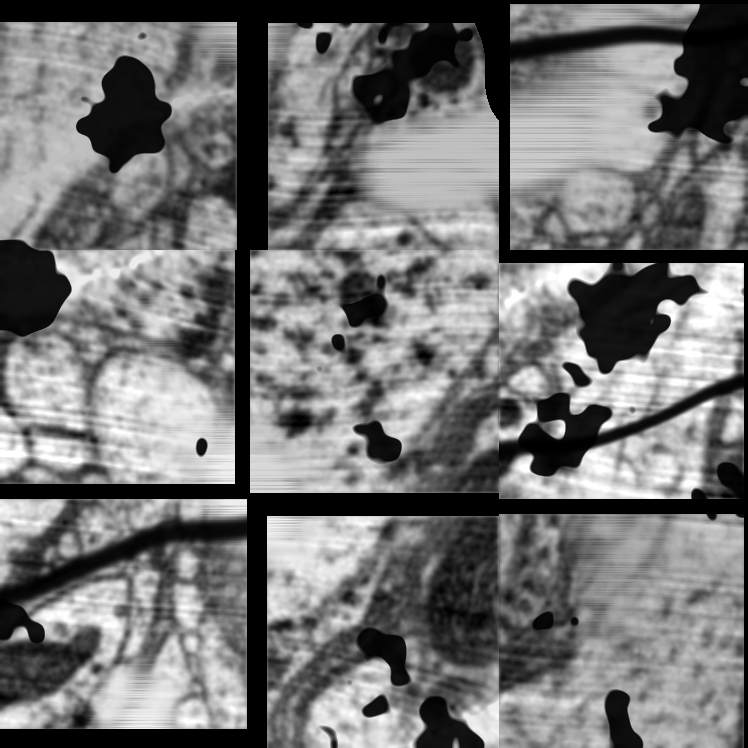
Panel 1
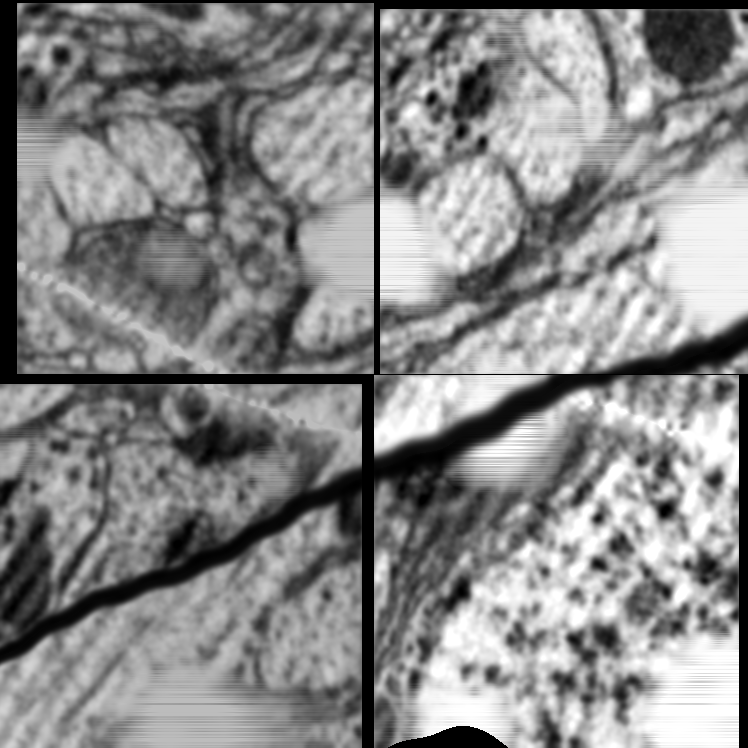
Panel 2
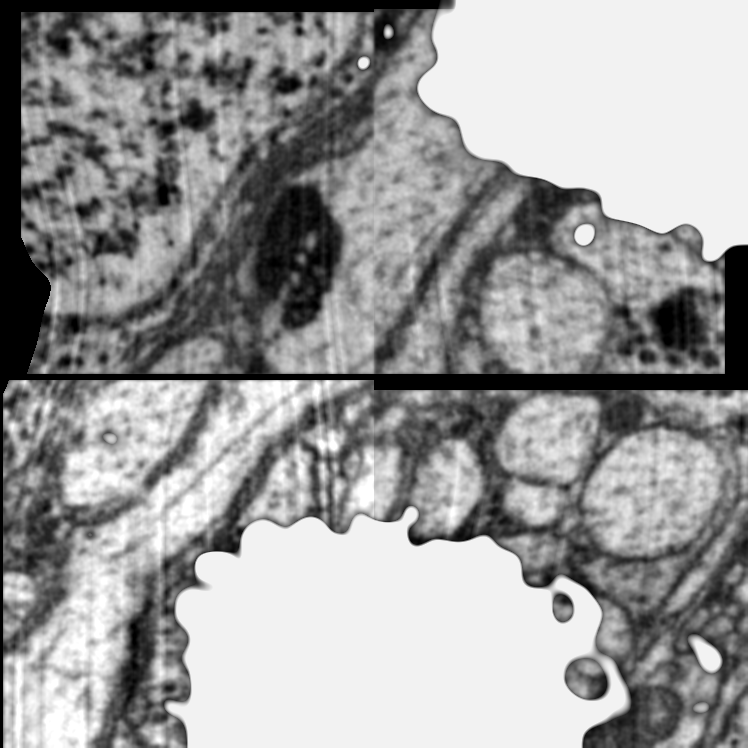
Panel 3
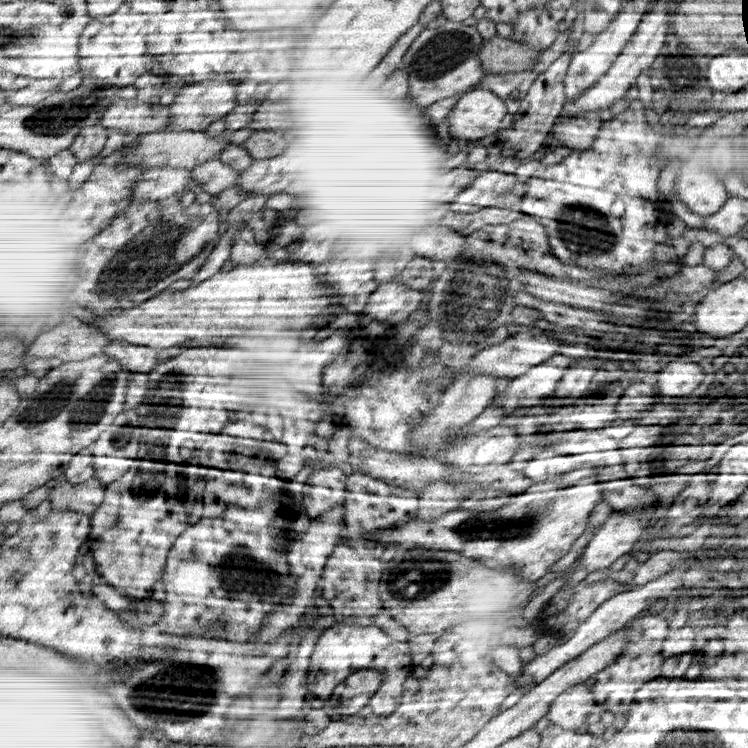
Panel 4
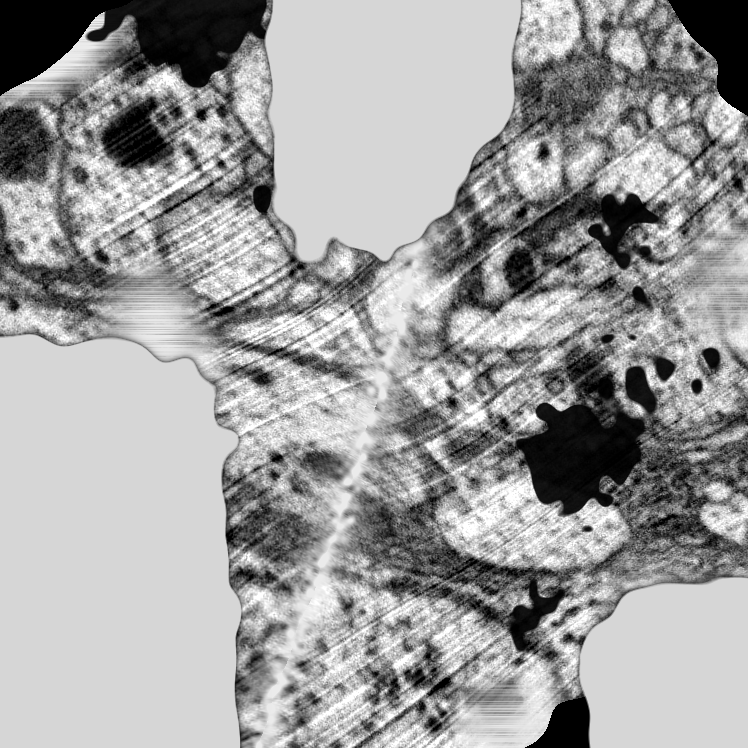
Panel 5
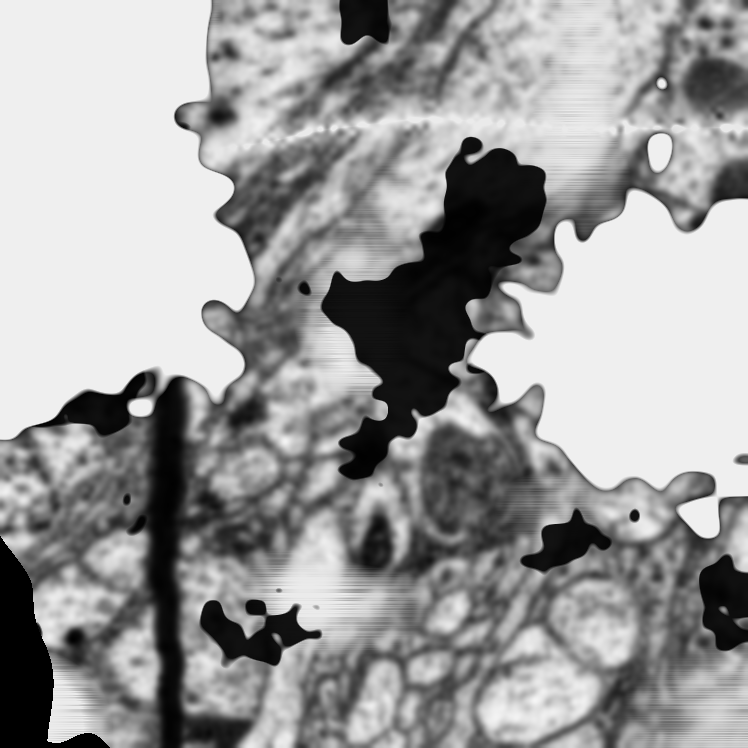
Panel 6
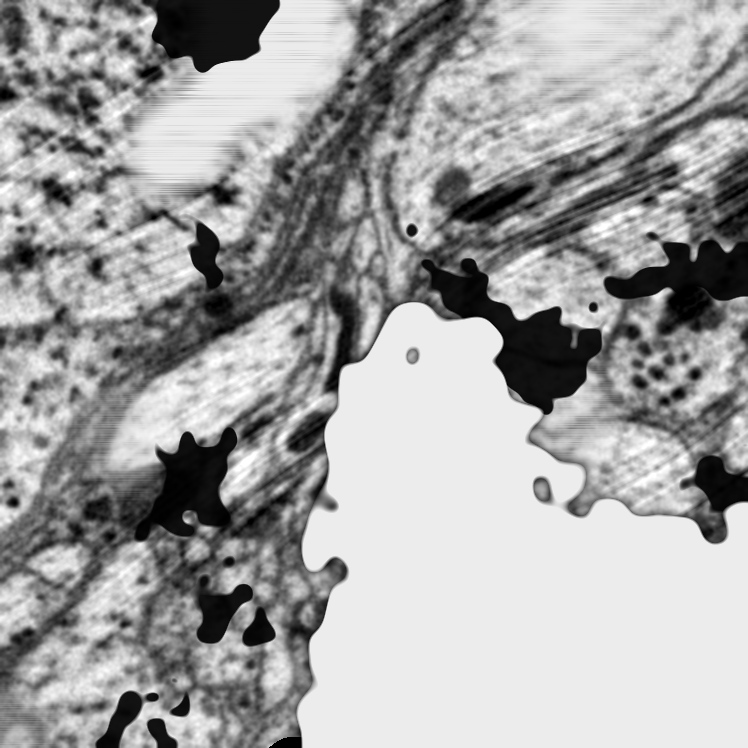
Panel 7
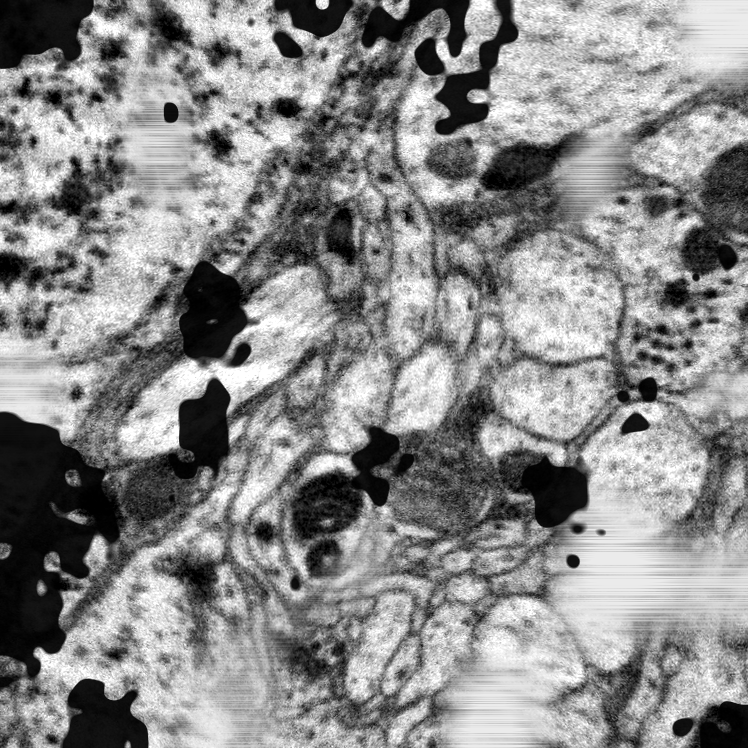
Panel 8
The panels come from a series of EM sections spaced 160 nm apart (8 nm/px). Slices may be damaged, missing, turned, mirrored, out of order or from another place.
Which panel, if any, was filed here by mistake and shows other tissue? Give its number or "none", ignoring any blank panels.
4

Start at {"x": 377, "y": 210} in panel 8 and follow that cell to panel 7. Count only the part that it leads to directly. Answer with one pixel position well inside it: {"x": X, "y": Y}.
{"x": 365, "y": 242}

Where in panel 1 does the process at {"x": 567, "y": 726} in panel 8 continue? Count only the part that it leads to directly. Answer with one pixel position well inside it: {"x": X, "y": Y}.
{"x": 591, "y": 202}

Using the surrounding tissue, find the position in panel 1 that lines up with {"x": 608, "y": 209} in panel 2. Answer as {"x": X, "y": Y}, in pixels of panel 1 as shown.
{"x": 307, "y": 184}

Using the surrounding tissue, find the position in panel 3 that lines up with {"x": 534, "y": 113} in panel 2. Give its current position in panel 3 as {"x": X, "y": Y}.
{"x": 645, "y": 261}

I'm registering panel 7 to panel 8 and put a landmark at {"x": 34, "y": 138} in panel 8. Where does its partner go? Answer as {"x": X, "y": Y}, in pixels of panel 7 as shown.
{"x": 46, "y": 129}

